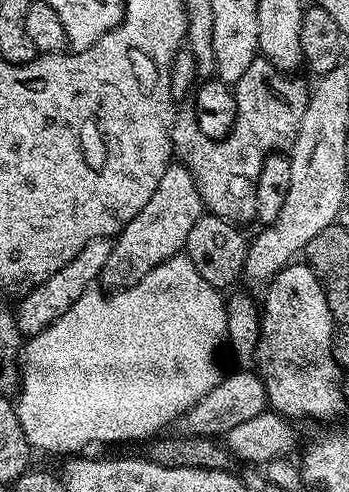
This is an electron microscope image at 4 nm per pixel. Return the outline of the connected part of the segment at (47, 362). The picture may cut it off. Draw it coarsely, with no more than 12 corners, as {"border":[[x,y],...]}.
{"border":[[185,256],[25,343],[35,451],[161,435],[220,381]]}

